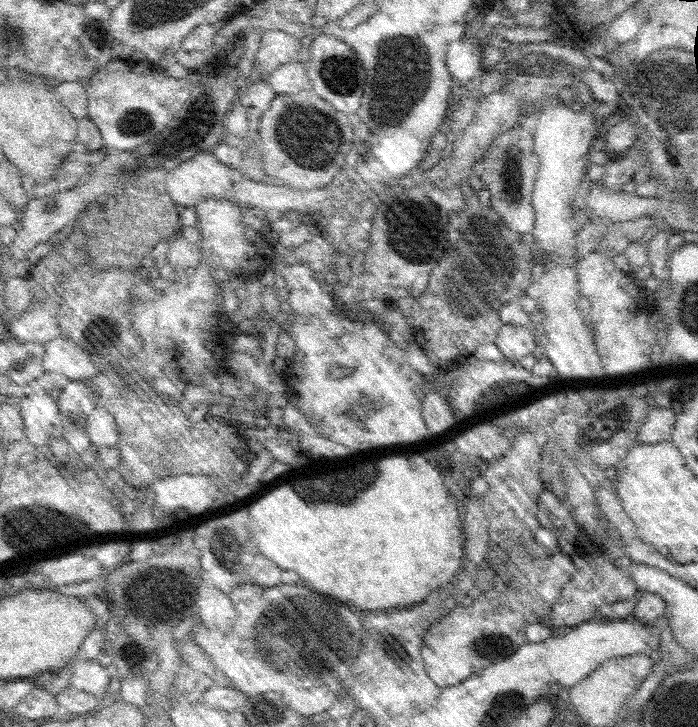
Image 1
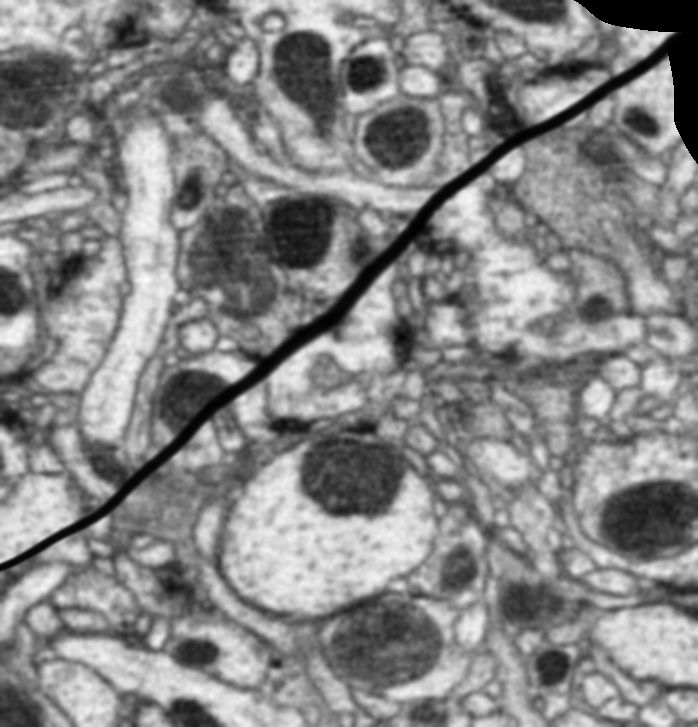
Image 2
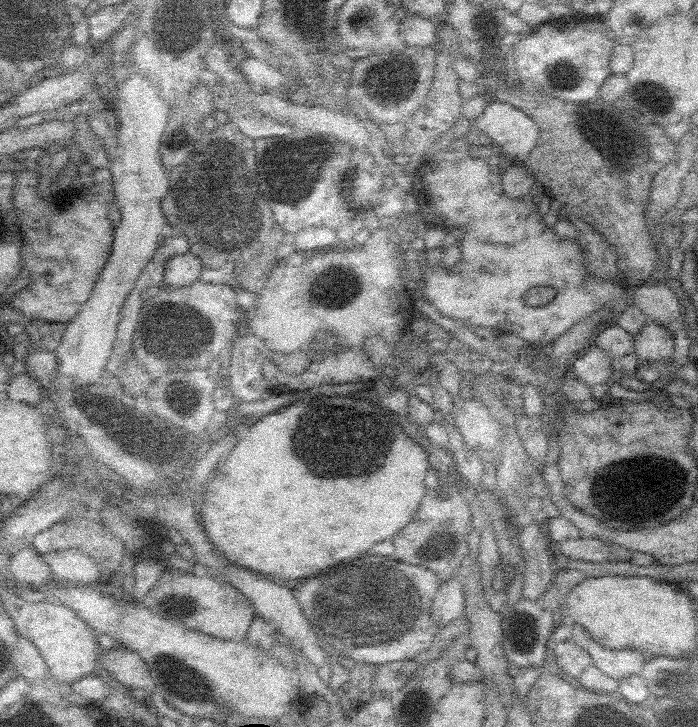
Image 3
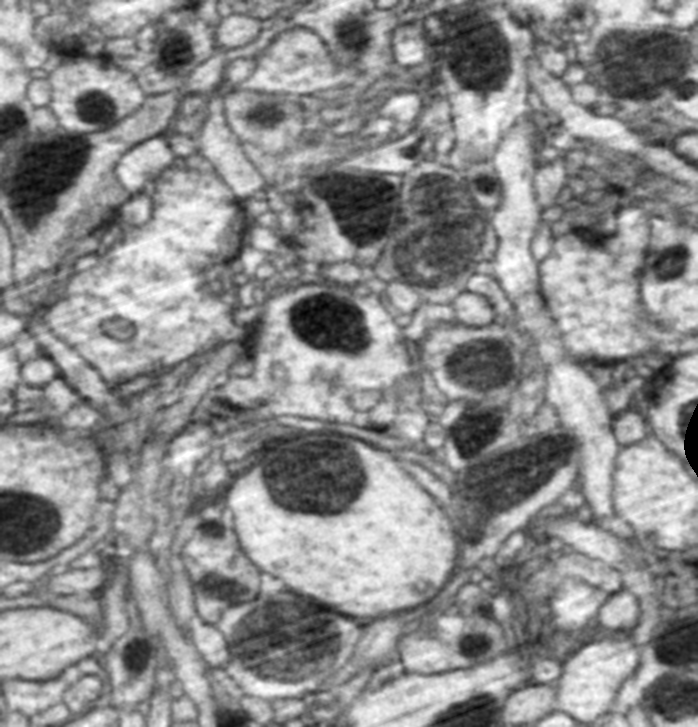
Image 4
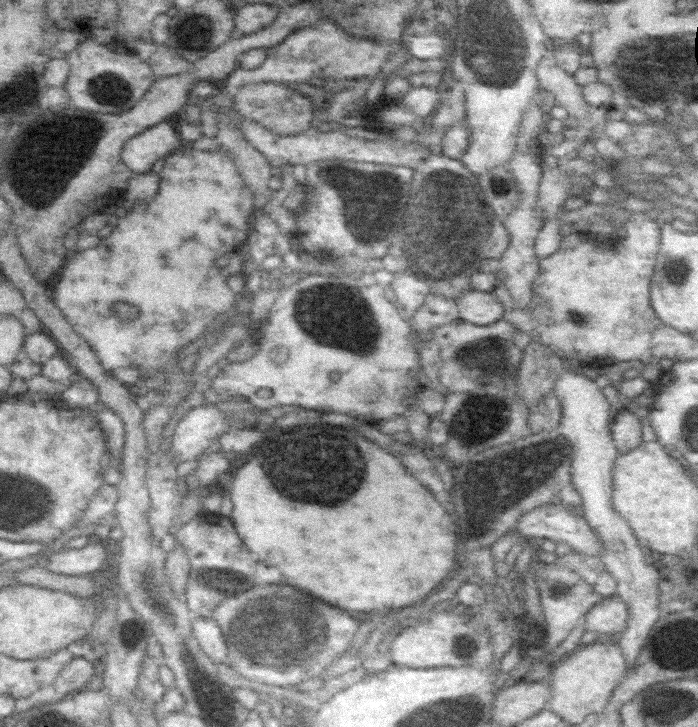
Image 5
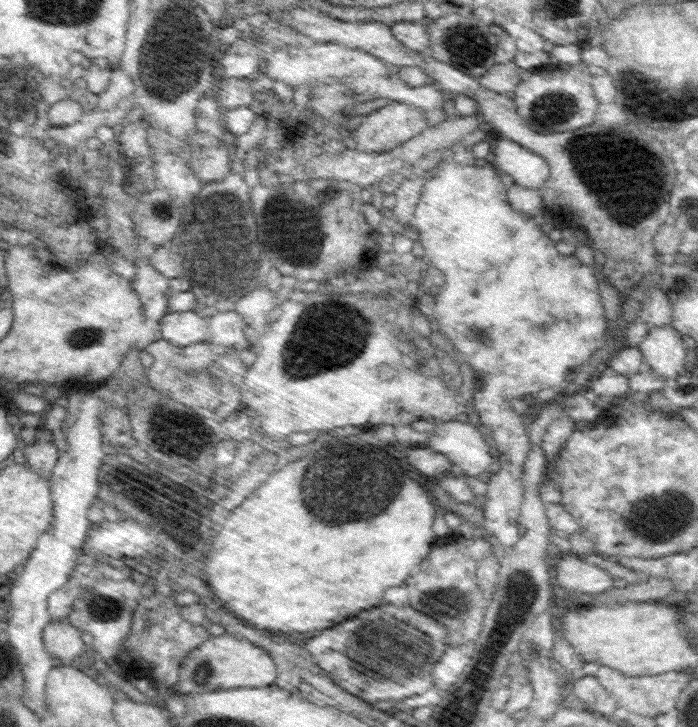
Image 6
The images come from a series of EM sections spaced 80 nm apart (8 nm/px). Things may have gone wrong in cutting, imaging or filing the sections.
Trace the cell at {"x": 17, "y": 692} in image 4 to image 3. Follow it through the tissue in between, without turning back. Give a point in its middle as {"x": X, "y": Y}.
{"x": 625, "y": 663}

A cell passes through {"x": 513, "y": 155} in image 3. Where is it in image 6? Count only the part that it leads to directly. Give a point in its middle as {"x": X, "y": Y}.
{"x": 527, "y": 170}

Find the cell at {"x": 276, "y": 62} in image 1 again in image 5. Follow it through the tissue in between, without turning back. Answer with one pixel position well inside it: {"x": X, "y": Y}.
{"x": 248, "y": 18}

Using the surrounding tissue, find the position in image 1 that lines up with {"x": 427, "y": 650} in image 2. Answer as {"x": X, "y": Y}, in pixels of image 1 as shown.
{"x": 263, "y": 643}

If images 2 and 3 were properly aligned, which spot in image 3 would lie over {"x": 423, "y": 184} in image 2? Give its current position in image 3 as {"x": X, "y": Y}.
{"x": 412, "y": 127}

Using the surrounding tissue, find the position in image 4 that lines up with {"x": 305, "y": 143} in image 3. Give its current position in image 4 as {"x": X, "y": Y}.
{"x": 351, "y": 180}

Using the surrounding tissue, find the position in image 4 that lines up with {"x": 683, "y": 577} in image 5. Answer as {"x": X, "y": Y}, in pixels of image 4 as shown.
{"x": 689, "y": 572}

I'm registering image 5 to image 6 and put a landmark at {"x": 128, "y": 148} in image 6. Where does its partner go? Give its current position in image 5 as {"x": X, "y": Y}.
{"x": 538, "y": 128}

